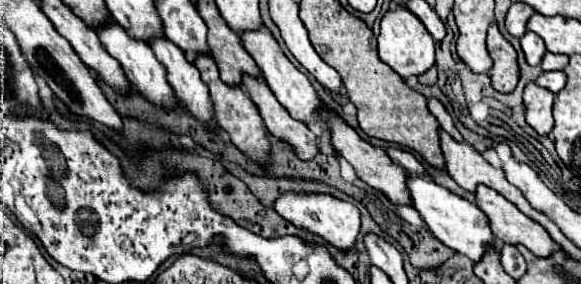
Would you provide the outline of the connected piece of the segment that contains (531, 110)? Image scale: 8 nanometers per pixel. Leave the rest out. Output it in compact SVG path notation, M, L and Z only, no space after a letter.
M529 82L525 86L523 104L527 106L527 122L533 126L539 134L549 134L553 130L553 92L547 92L545 88L539 88L535 82Z

